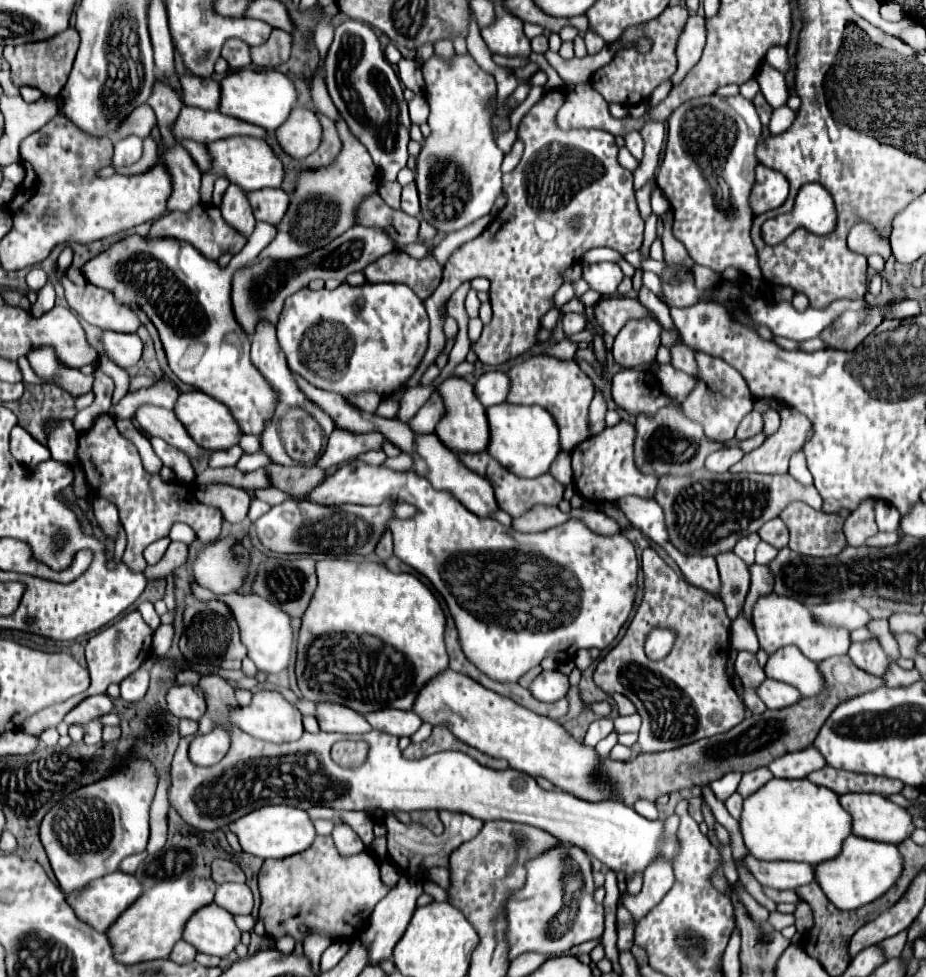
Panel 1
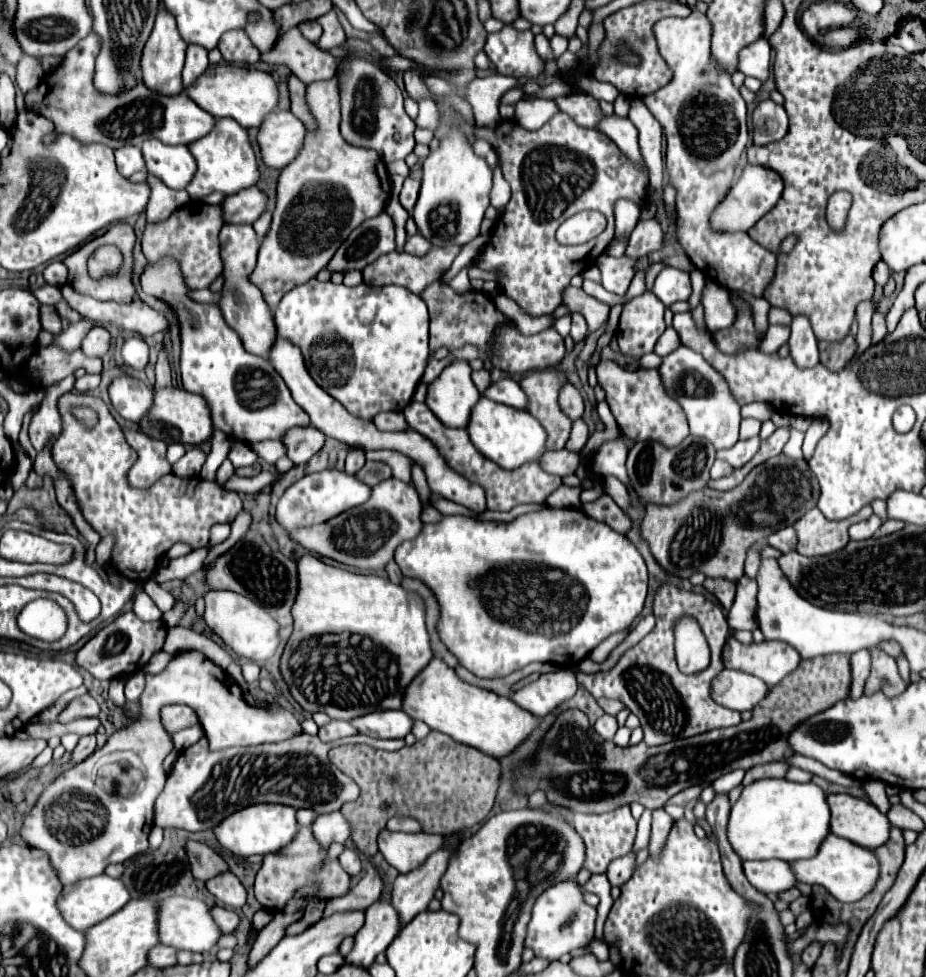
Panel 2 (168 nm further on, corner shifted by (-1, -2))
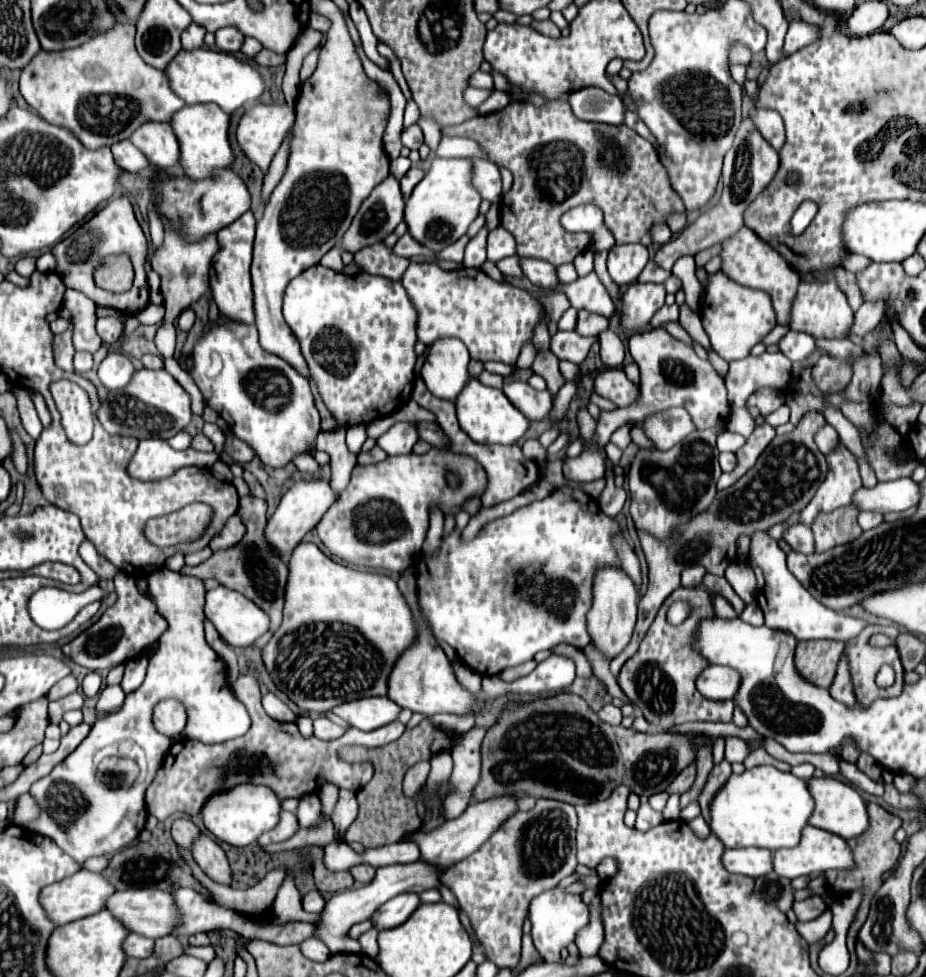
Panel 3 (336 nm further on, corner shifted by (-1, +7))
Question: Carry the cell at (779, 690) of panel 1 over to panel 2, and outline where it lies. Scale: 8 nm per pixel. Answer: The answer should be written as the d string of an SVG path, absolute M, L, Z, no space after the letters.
M724 669L712 681L712 699L734 711L750 711L768 695L768 687L742 671Z

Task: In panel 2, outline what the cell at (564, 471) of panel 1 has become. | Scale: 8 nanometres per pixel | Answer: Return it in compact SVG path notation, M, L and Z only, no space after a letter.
M560 449L560 451L546 451L540 459L538 465L552 475L564 477L564 475L572 475L576 473L576 467L580 465L582 457L578 453L572 453L568 449Z

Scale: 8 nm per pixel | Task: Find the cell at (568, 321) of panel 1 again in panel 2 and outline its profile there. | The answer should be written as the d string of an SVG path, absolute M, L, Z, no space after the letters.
M574 313L572 315L572 331L570 331L570 337L574 341L584 341L586 335L588 335L588 327L586 327L584 317L580 317L580 313Z

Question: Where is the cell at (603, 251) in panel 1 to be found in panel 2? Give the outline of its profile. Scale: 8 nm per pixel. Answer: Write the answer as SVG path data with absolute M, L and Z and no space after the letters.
M648 219L648 221L640 221L630 237L626 255L632 257L644 257L652 251L660 251L664 247L666 239L664 239L664 231L660 227L660 223L656 219Z

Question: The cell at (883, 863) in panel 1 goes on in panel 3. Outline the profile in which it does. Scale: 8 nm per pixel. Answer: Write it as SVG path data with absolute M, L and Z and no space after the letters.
M806 826L800 846L796 848L782 848L774 852L774 872L782 878L798 878L798 876L810 876L810 874L822 874L826 870L854 870L856 862L852 856L852 850L848 842L832 832L824 832L814 826Z

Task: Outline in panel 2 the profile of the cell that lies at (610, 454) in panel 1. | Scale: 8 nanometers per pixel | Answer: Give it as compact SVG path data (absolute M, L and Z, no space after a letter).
M624 439L606 441L596 451L590 469L592 469L594 475L600 475L600 477L614 475L622 483L628 483L628 475L626 475L626 455L628 455L628 449L626 449Z

